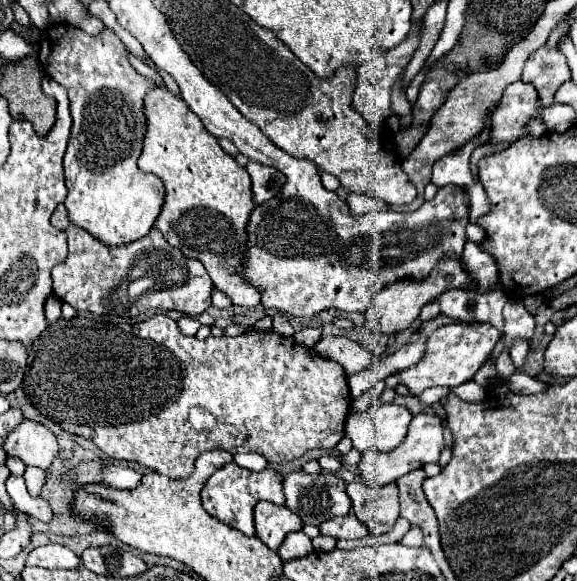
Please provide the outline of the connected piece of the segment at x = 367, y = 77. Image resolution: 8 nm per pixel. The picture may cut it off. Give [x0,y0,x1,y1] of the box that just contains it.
[353,27,421,123]

